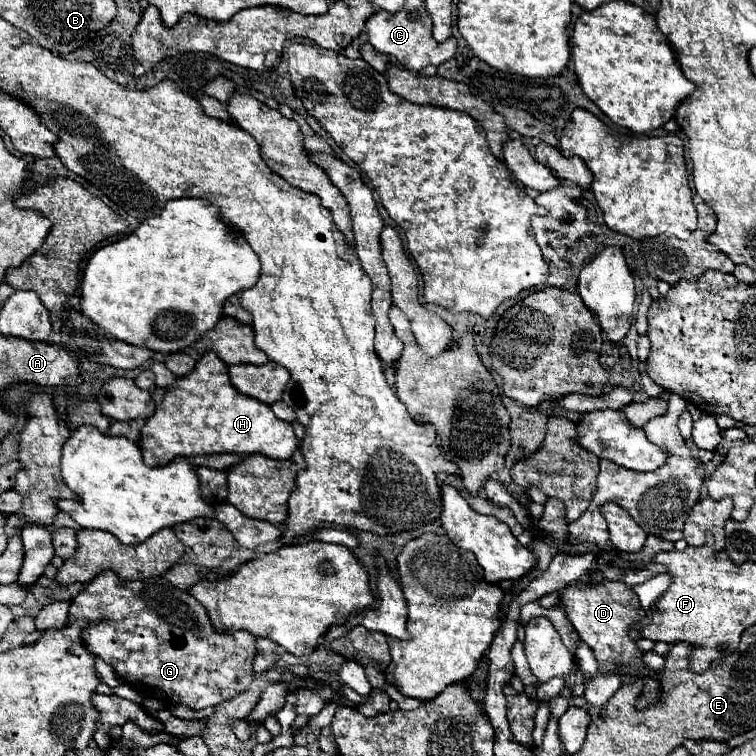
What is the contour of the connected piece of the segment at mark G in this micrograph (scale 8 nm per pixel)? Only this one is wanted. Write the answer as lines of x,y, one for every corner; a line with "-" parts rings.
114,572
98,574
84,592
70,602
70,622
86,620
90,626
84,630
84,642
90,652
100,656
106,664
114,666
122,684
134,688
144,698
156,698
168,704
182,704
190,710
204,710
210,704
222,704
236,694
244,692
254,676
252,662
256,652
256,636
248,630
222,634
214,630
206,608
188,592
172,586
166,578
122,582

